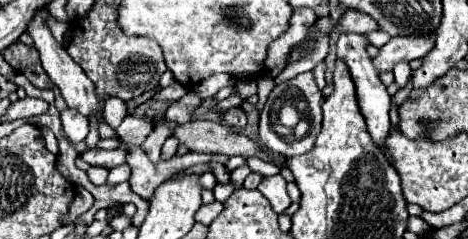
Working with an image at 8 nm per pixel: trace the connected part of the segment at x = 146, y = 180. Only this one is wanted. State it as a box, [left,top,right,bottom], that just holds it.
[123,145,212,201]

